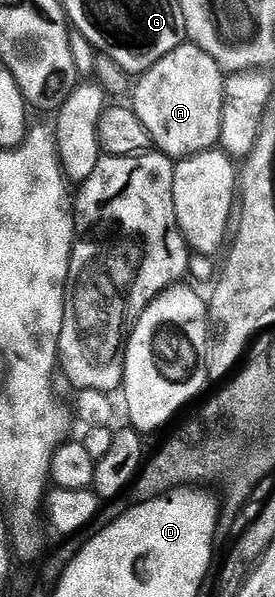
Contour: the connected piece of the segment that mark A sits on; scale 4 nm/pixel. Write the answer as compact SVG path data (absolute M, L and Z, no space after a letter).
M185 44L139 75L131 109L152 137L152 146L173 160L211 150L220 141L226 74L200 46Z

